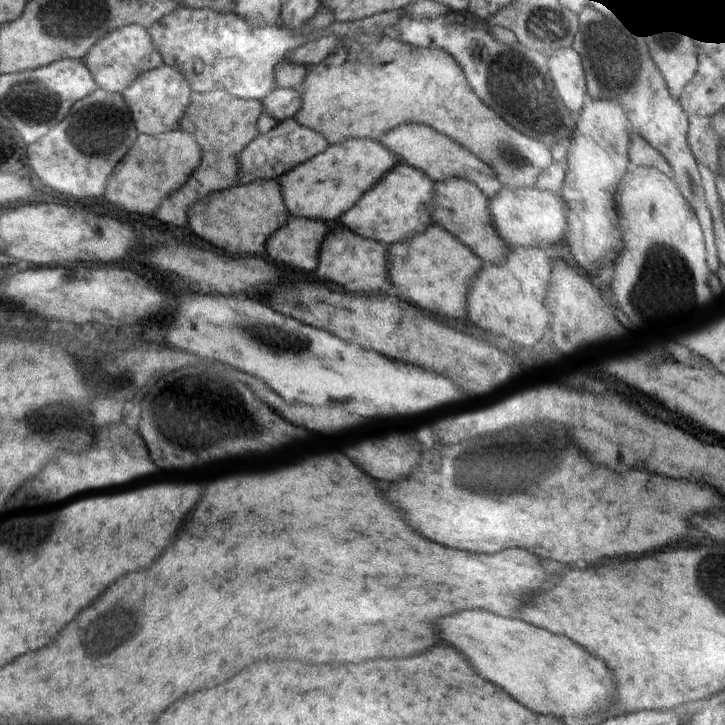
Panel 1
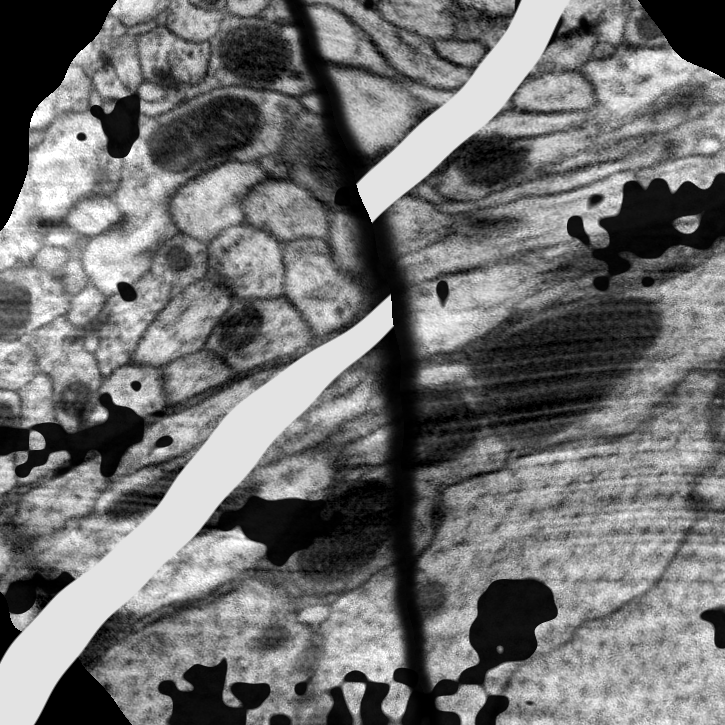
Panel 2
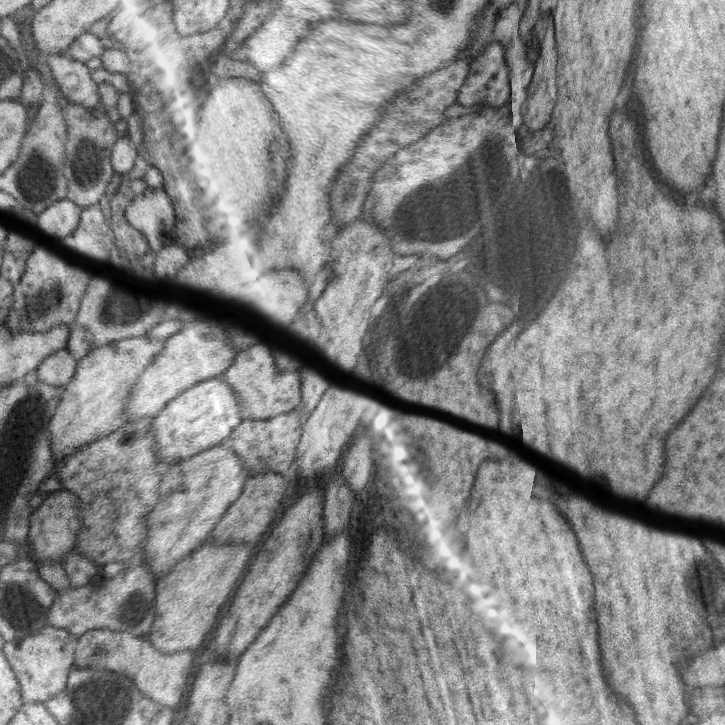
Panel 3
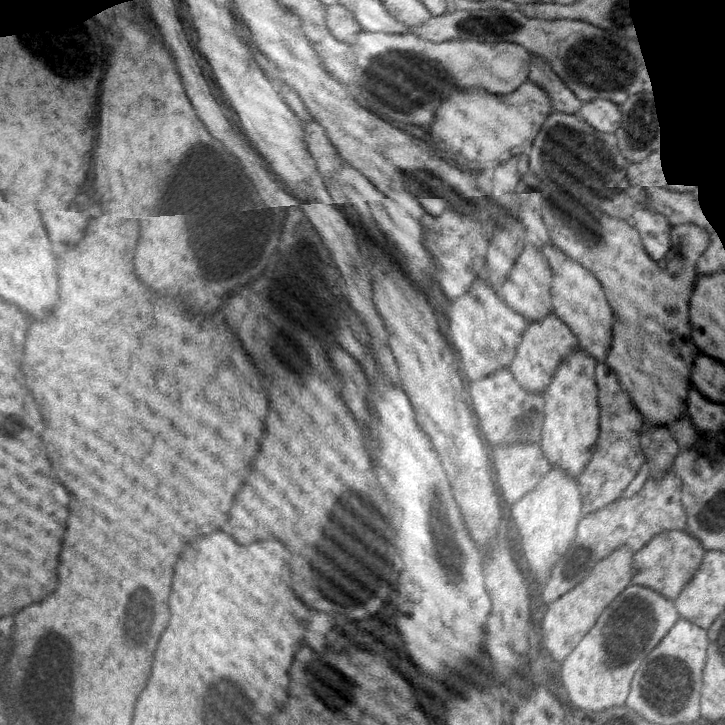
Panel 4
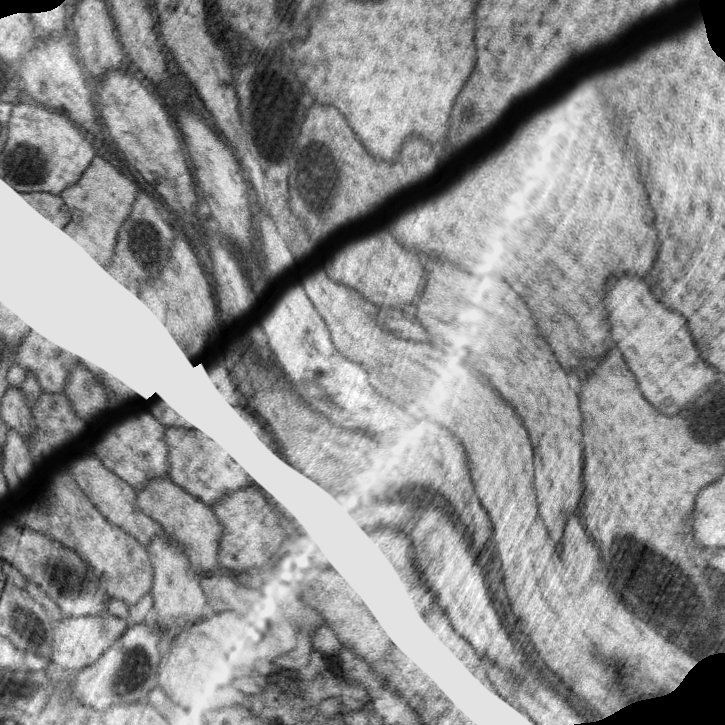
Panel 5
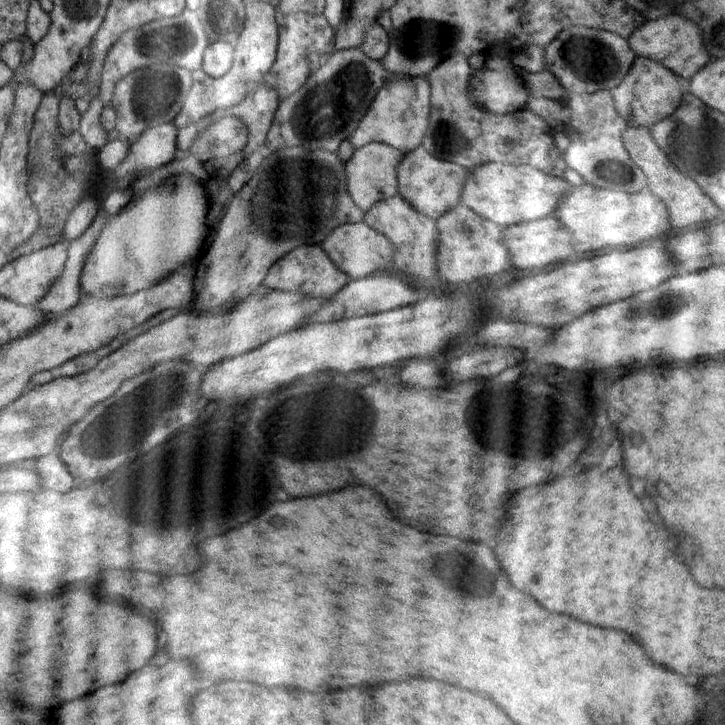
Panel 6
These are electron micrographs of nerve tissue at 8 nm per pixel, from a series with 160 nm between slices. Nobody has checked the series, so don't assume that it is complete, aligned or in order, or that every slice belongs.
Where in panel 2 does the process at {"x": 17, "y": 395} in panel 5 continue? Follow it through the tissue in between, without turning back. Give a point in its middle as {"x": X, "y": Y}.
{"x": 87, "y": 304}

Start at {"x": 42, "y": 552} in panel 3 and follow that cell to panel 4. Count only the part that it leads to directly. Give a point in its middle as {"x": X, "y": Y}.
{"x": 650, "y": 346}

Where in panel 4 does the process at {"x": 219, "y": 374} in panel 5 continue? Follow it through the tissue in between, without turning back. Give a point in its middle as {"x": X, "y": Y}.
{"x": 506, "y": 415}

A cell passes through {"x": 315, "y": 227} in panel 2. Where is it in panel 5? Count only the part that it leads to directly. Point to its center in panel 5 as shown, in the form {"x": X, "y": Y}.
{"x": 188, "y": 520}

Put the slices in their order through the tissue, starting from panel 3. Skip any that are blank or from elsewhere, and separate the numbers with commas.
3, 6, 2, 4, 1, 5

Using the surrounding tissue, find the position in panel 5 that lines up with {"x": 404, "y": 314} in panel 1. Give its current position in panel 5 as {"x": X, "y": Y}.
{"x": 252, "y": 391}

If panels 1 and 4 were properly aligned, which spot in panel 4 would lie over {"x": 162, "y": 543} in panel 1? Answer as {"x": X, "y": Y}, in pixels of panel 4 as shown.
{"x": 185, "y": 593}

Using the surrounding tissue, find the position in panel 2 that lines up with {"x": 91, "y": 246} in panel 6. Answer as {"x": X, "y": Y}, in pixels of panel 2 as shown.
{"x": 439, "y": 74}

